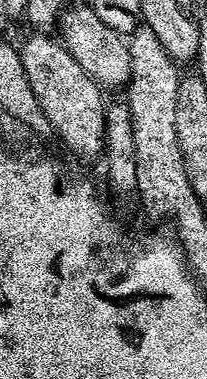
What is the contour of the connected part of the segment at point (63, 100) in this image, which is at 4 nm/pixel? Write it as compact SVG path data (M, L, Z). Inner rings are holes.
M36 32L34 36L28 37L23 44L20 44L19 54L24 66L28 82L37 97L39 106L46 114L50 122L55 137L60 138L61 142L74 154L84 158L92 158L104 148L105 132L105 112L107 110L106 101L104 102L102 94L103 89L97 85L96 81L90 75L83 71L82 66L78 64L69 52L57 39L50 39L49 35Z

